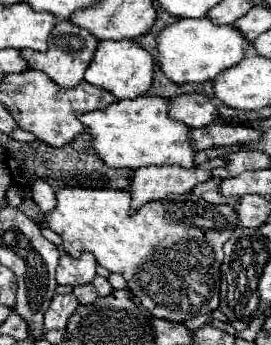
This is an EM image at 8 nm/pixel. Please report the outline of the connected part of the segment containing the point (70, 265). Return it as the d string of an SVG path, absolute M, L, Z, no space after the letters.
M84 252L80 258L72 258L68 254L60 256L58 270L56 270L56 282L58 284L90 284L96 276L96 258L90 252Z

